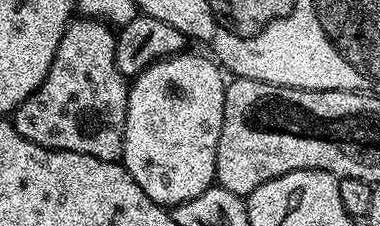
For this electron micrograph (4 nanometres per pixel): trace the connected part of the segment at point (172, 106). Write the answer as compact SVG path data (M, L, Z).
M188 54L160 59L135 76L126 105L124 168L138 181L138 189L146 197L169 209L213 186L218 137L224 120L225 72L207 54Z

